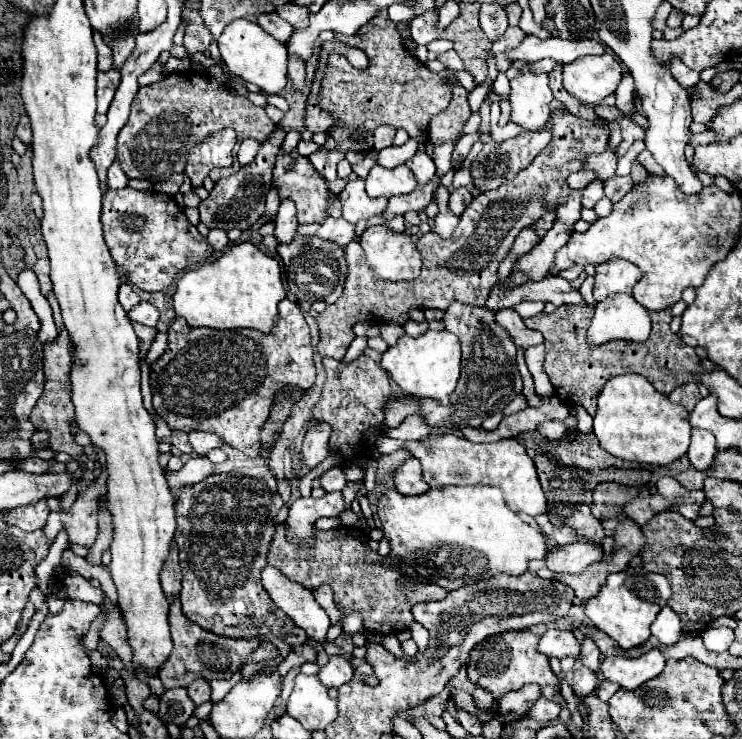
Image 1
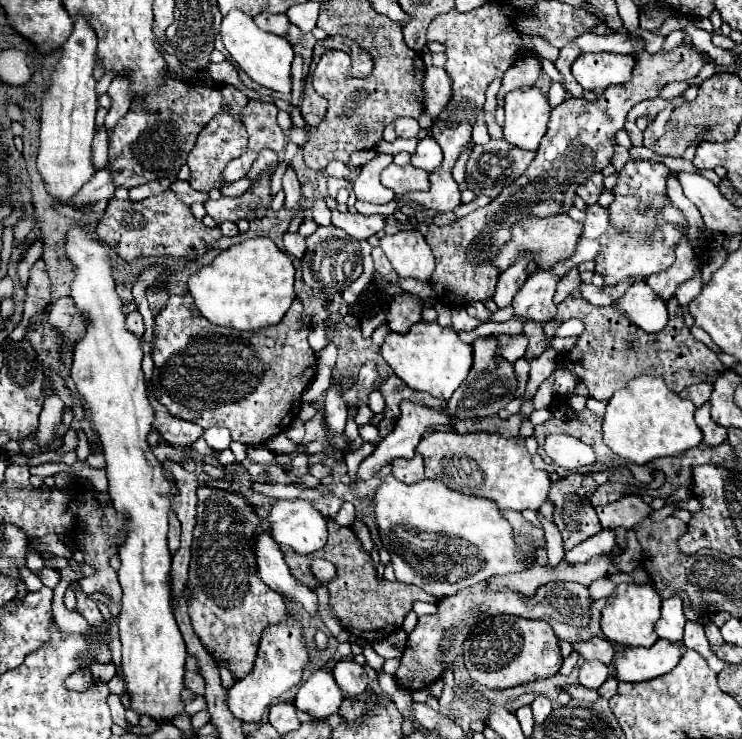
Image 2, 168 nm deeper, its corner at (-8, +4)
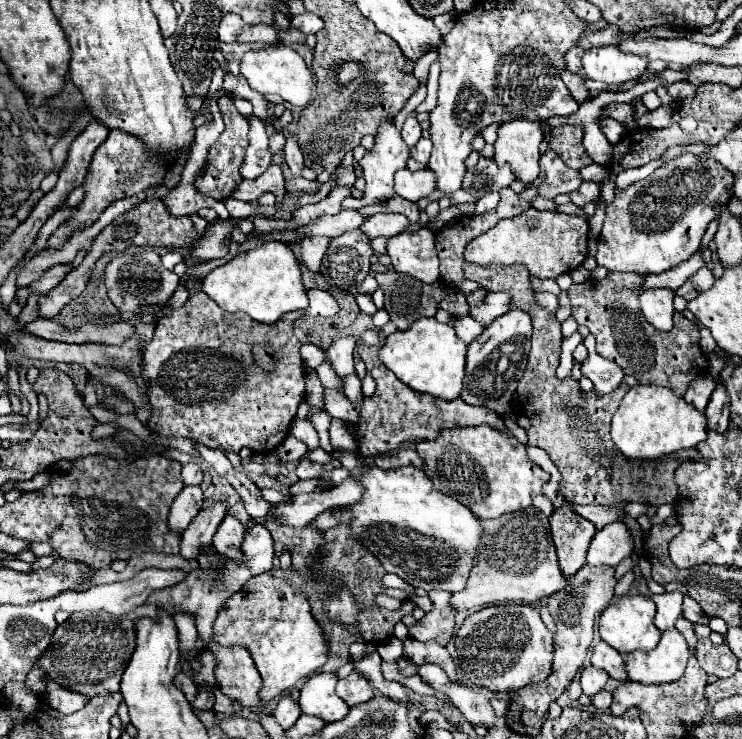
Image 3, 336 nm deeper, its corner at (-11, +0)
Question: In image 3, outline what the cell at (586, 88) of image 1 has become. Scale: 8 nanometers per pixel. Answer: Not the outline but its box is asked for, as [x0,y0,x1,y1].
[581,46,647,86]

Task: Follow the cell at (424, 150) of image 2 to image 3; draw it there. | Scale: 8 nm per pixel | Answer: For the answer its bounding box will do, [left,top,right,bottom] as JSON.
[411,138,433,164]

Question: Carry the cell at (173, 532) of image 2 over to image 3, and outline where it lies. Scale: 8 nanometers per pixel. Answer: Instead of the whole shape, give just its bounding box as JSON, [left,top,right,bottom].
[169,486,203,534]

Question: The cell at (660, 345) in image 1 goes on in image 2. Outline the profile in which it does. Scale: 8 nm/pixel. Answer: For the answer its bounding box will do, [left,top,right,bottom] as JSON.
[556,290,724,400]

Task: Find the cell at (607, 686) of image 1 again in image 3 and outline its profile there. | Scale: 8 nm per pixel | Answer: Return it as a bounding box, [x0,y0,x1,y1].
[593,690,613,712]

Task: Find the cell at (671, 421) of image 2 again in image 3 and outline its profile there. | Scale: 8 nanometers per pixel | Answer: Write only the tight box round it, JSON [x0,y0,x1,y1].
[611,384,707,460]

